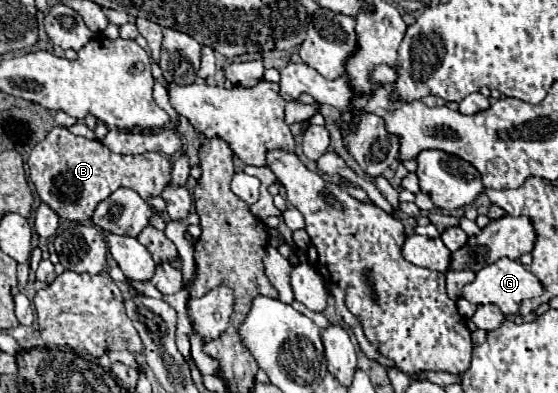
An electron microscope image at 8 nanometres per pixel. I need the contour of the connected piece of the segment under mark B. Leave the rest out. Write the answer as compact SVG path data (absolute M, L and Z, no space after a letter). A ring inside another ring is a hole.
M55 126L45 140L41 140L29 154L29 174L39 198L59 216L73 222L85 222L101 200L111 196L117 188L135 190L143 200L161 196L169 182L171 162L165 154L145 152L139 156L123 156L111 152L99 140L73 136L67 128Z

